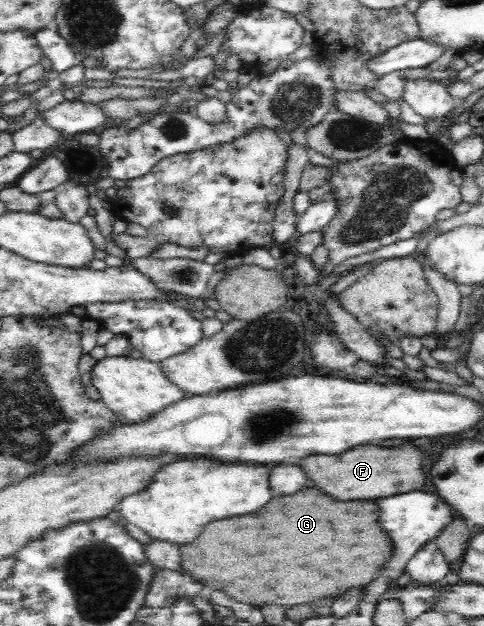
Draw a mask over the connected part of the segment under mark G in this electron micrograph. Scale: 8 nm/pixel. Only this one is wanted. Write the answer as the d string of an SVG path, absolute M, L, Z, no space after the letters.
M314 487L288 497L274 497L256 513L210 523L204 527L196 543L184 547L172 544L180 549L182 571L188 571L200 583L210 585L210 589L220 589L236 597L236 601L250 605L302 605L344 593L350 587L364 587L374 579L378 569L382 569L384 561L393 554L392 543L382 531L378 531L376 511L376 505L370 501L334 501Z

